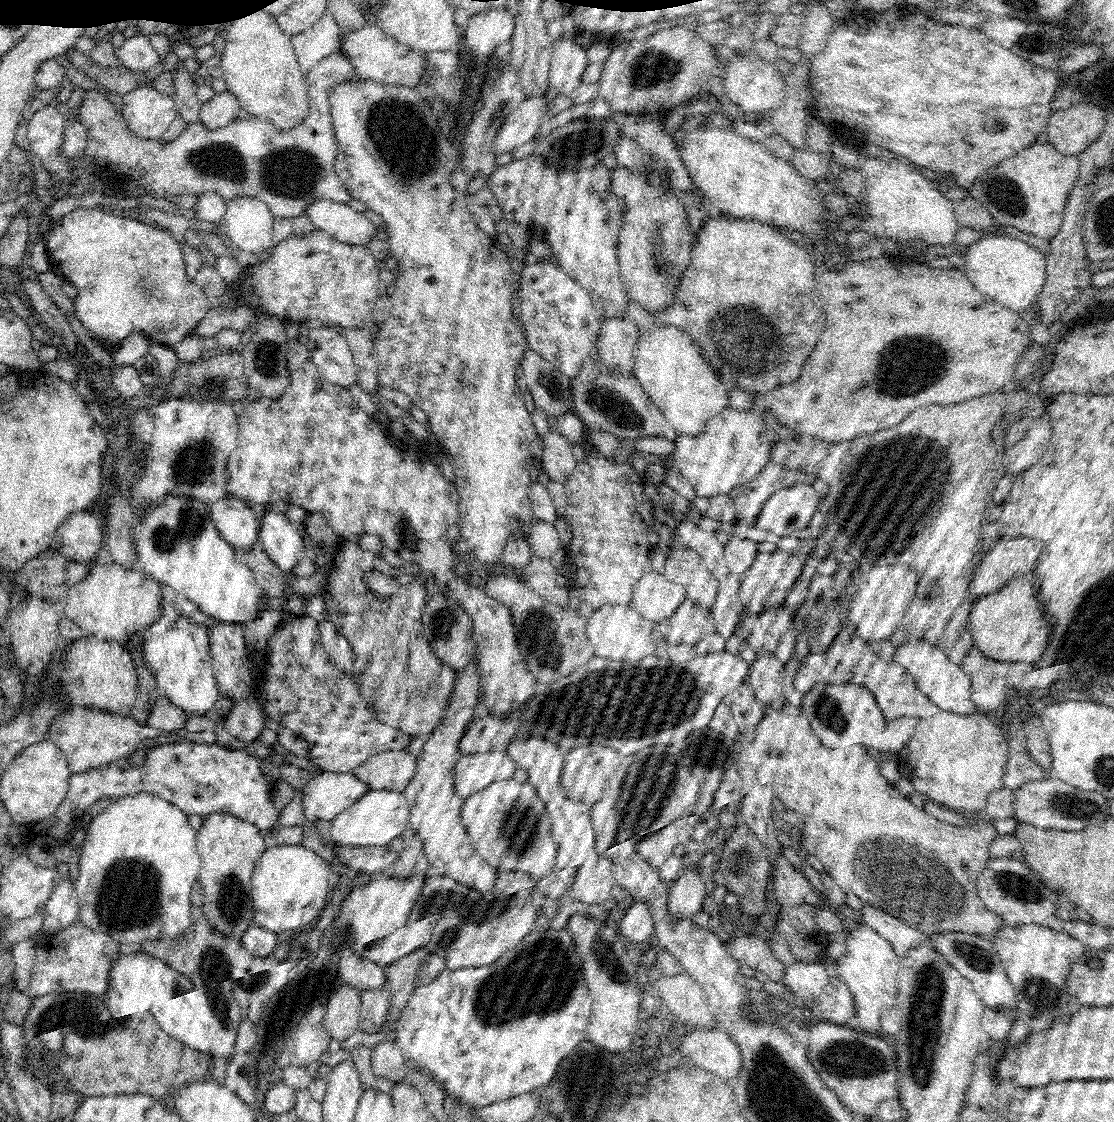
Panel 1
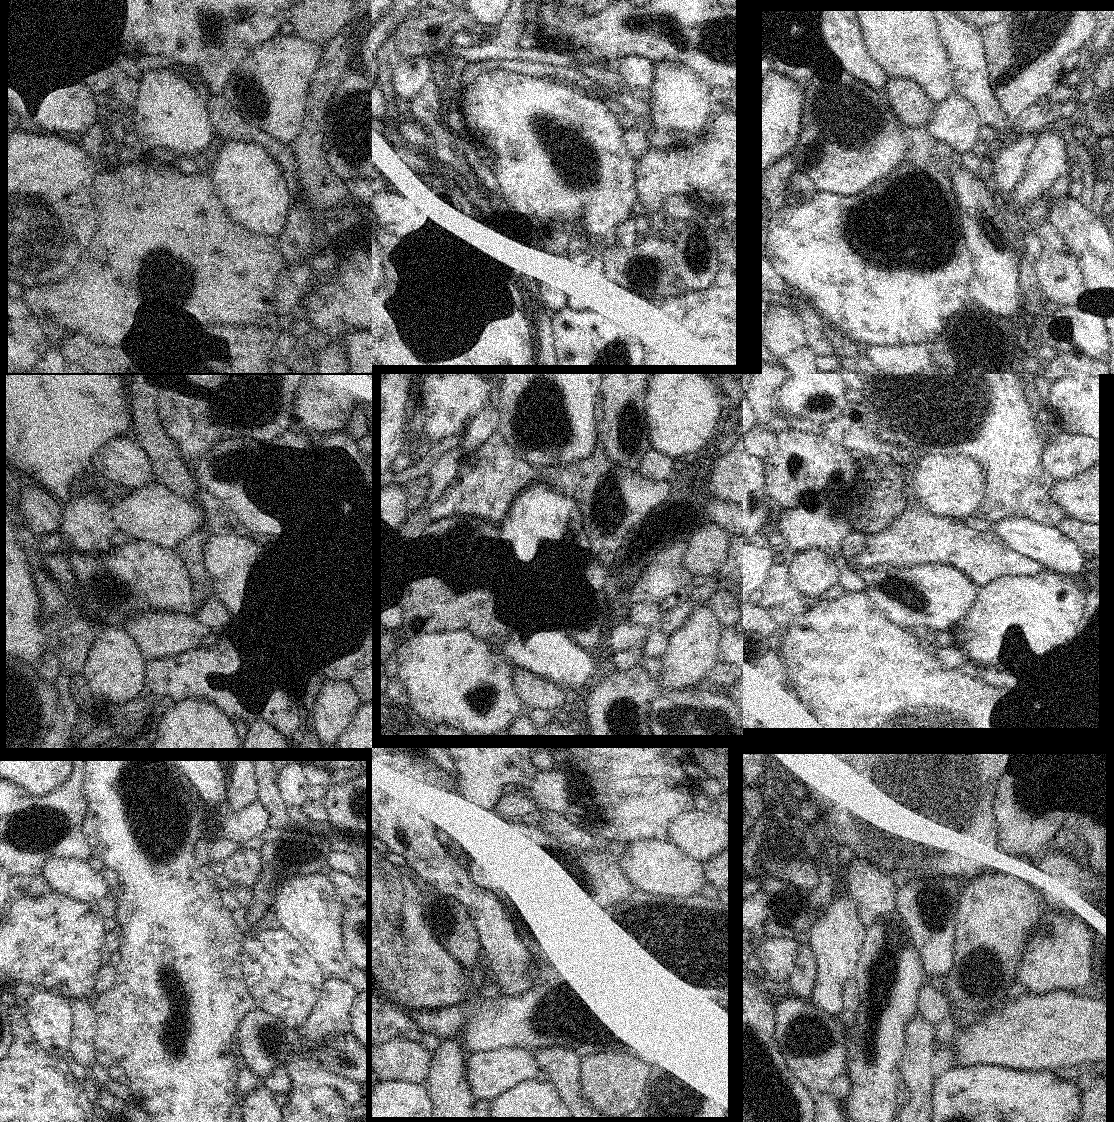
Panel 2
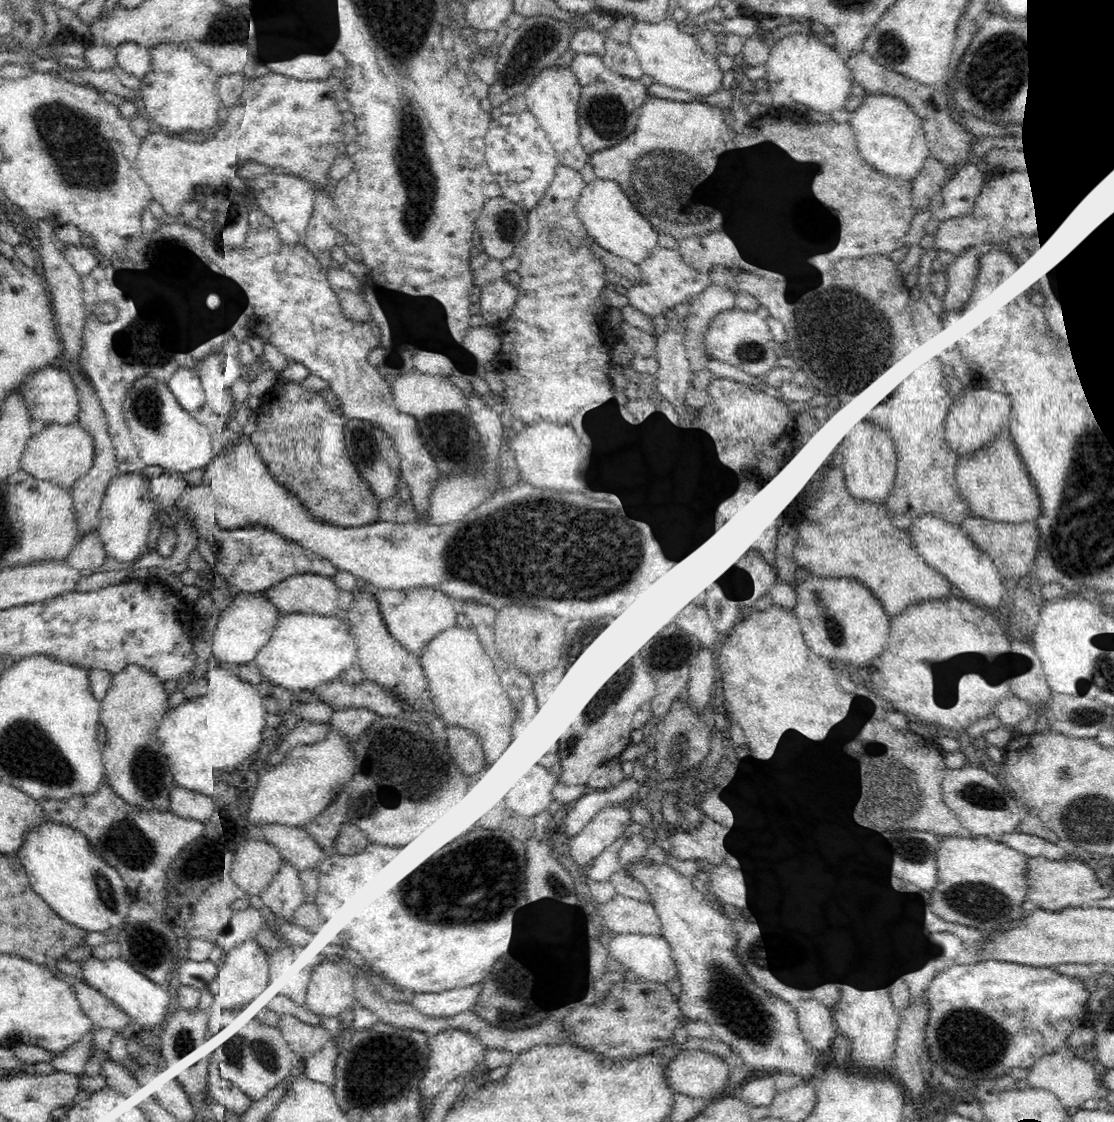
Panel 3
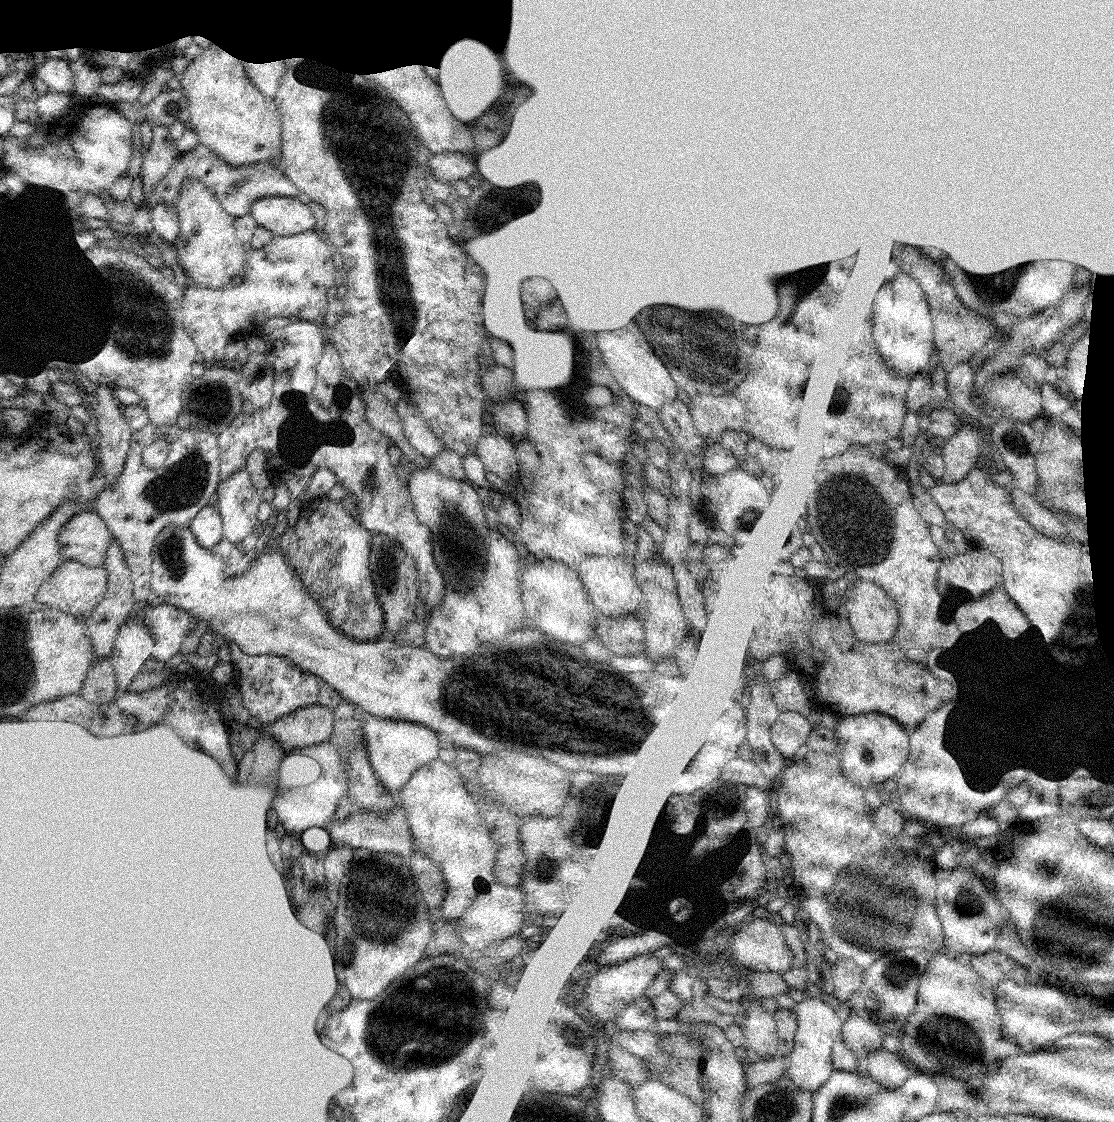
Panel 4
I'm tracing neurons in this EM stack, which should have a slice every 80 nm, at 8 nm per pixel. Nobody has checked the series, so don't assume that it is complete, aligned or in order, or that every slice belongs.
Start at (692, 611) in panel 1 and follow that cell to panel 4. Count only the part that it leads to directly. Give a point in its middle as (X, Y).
(622, 638)

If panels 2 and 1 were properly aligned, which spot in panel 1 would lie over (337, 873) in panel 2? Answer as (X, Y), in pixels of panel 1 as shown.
(614, 169)

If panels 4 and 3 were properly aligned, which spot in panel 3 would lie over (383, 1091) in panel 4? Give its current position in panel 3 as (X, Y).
(415, 948)

